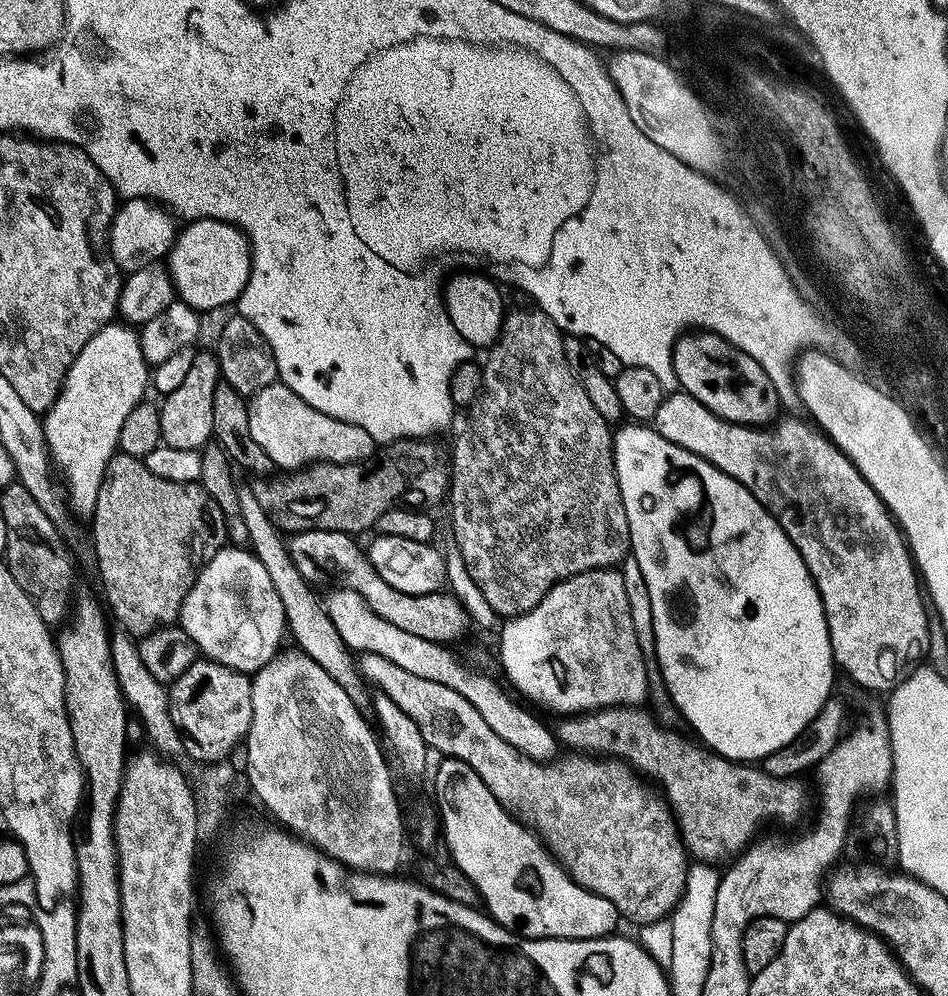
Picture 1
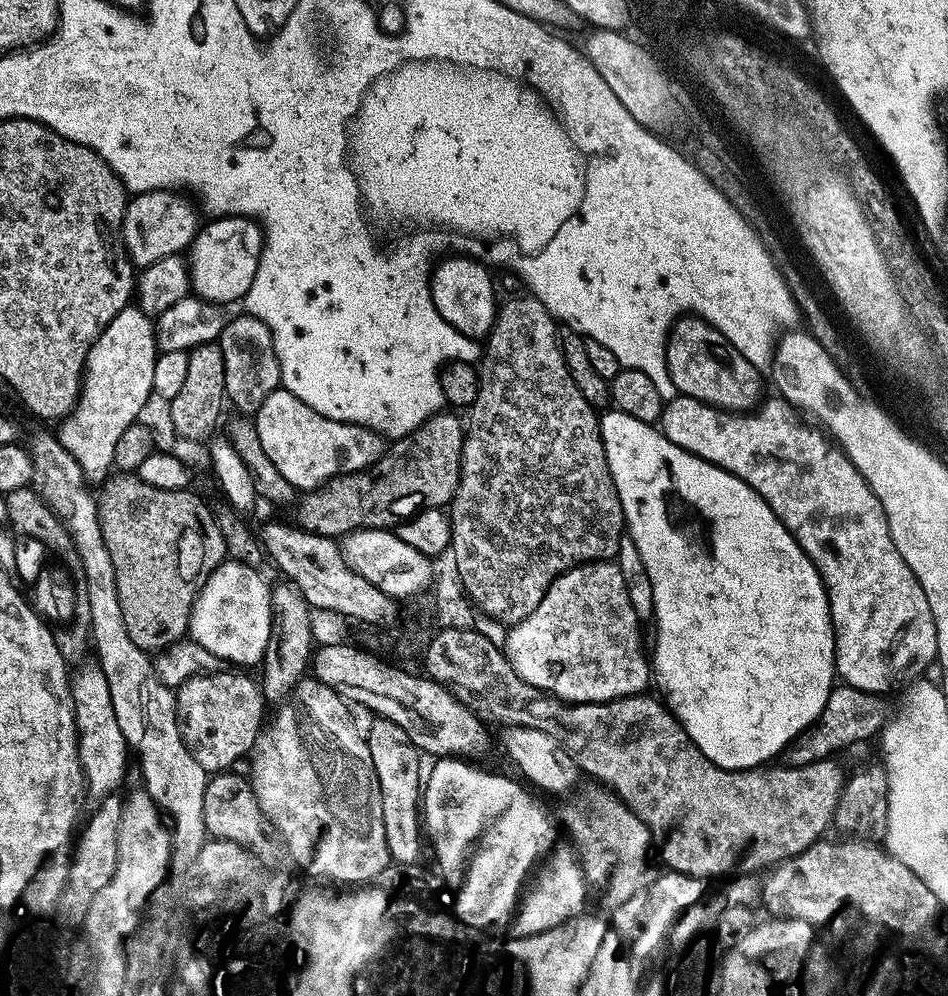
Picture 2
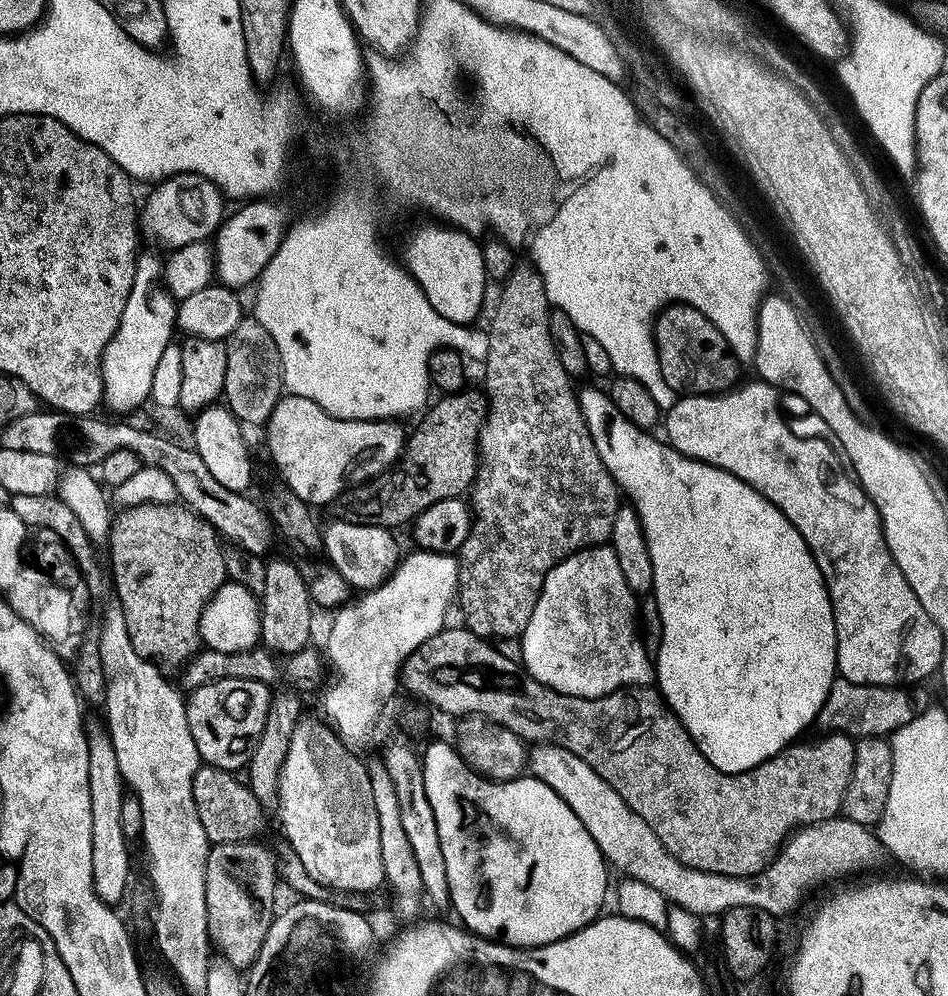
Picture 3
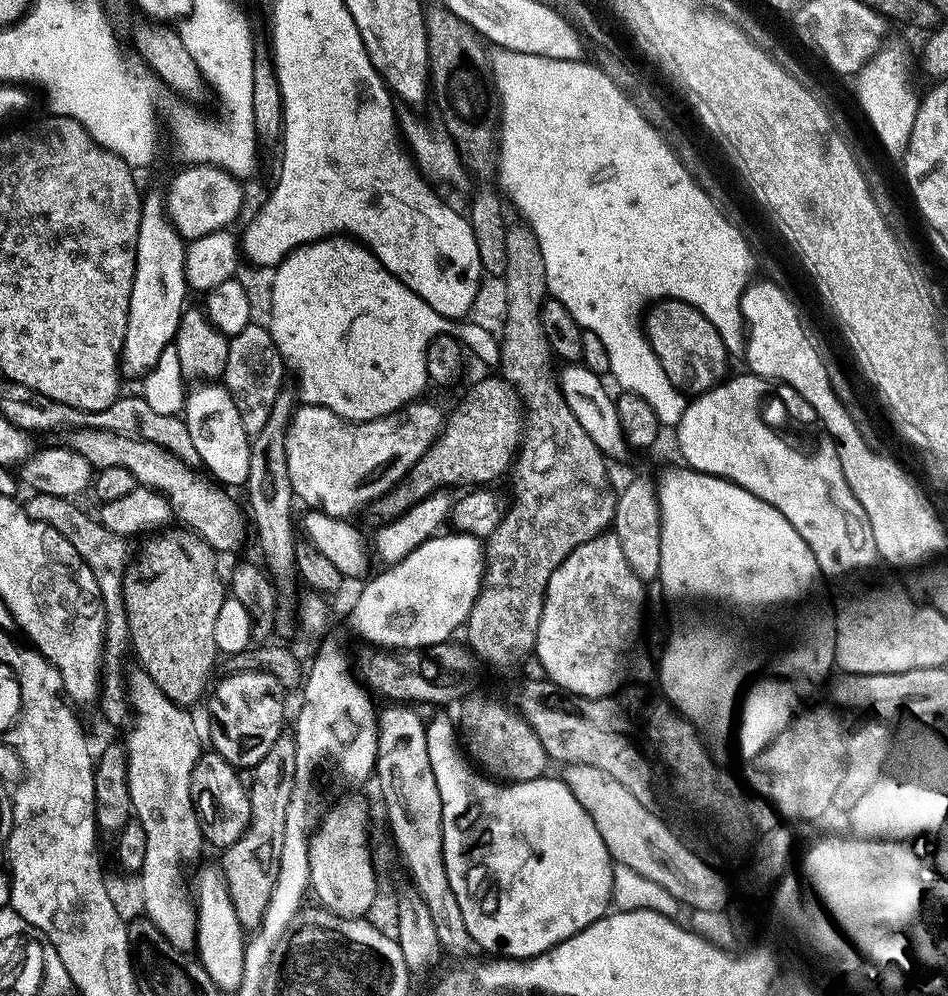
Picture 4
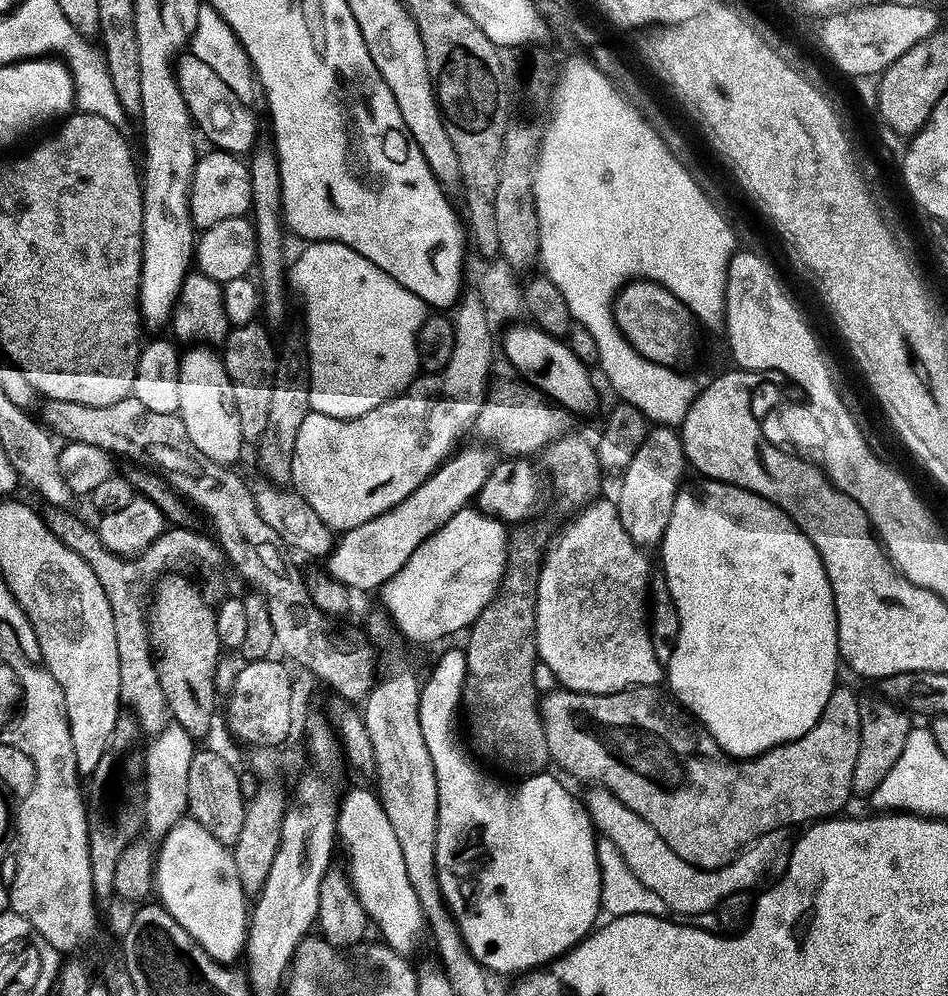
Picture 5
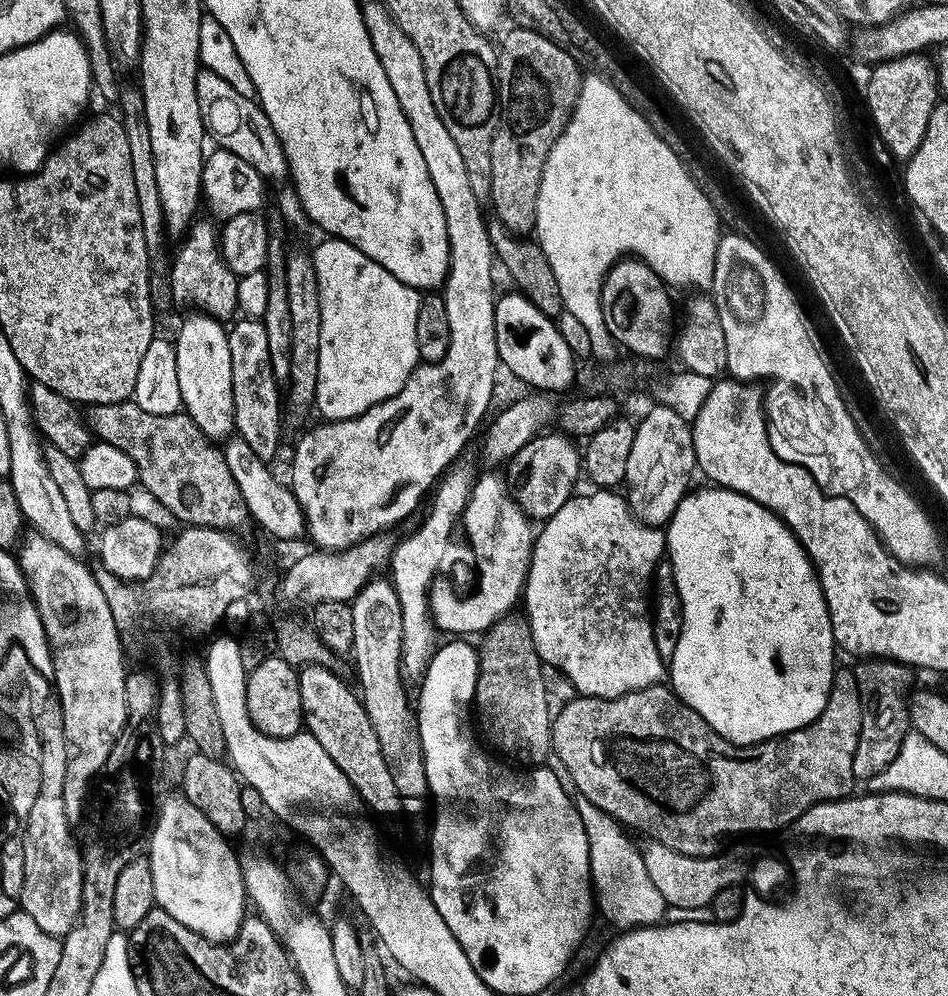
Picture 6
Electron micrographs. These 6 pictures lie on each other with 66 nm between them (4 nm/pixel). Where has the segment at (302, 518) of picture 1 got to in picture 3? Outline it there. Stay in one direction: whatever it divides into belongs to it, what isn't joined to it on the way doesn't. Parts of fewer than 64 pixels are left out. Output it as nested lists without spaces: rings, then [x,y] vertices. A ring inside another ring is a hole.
[[[465,390],[441,395],[439,399],[419,417],[420,425],[407,435],[399,460],[387,472],[351,489],[350,516],[355,523],[396,530],[399,524],[415,521],[434,502],[463,497],[471,489],[476,481],[480,431],[488,415],[487,395],[480,390]]]

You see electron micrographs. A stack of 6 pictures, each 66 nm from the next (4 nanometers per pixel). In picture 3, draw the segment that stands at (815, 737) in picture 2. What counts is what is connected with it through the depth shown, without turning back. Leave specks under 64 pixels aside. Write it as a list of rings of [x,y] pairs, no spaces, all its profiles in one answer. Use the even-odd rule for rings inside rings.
[[[843,678],[833,680],[826,702],[820,707],[815,723],[824,727],[825,733],[842,732],[845,736],[863,738],[866,736],[891,737],[906,722],[910,722],[916,715],[917,705],[912,705],[912,696],[904,686],[874,686],[873,684],[859,684]]]

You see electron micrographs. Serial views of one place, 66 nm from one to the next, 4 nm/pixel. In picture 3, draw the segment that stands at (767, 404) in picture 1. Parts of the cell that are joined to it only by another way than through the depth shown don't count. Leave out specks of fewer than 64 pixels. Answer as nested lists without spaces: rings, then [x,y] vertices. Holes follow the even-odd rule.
[[[669,304],[656,318],[654,335],[662,378],[677,394],[727,392],[741,379],[740,361],[732,355],[718,326],[714,326],[702,310],[689,304]]]

